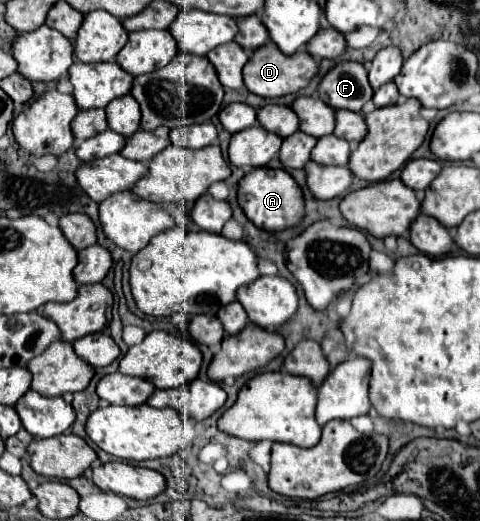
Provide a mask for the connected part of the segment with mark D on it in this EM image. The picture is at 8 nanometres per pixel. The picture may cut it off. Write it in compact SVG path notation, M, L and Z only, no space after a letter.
M269 43L265 47L259 47L247 61L247 65L243 67L243 81L251 93L273 99L305 89L317 75L317 71L319 65L311 55L307 55L307 51L299 51L299 55L283 55L279 47L275 47L275 43Z

